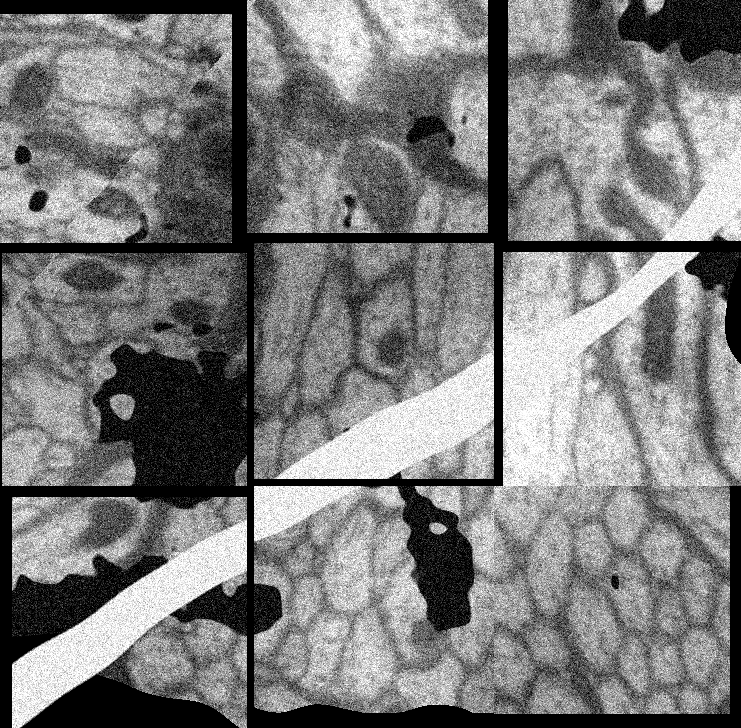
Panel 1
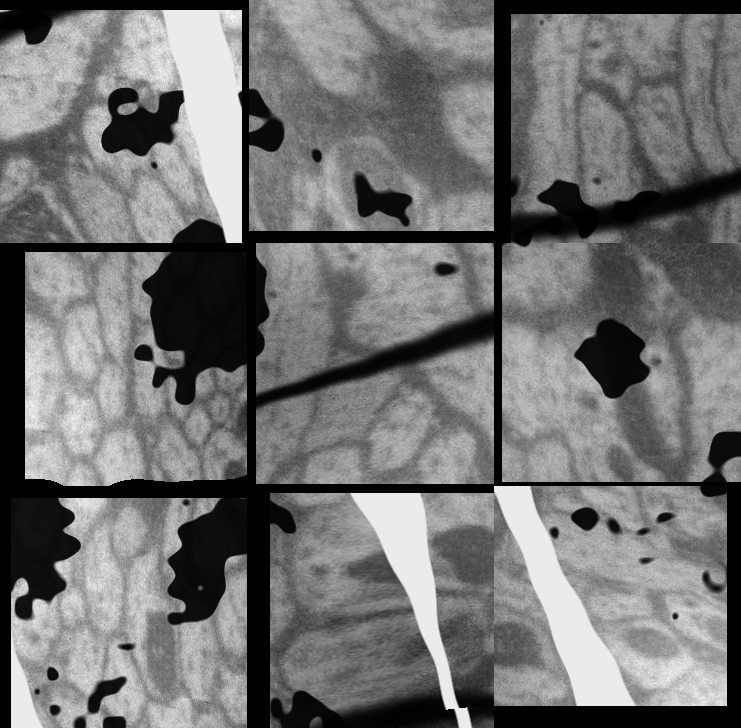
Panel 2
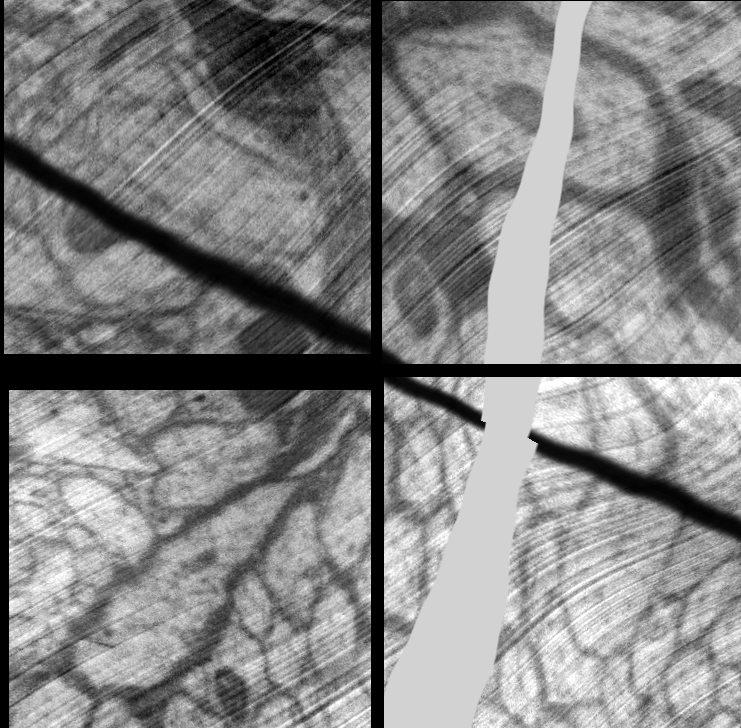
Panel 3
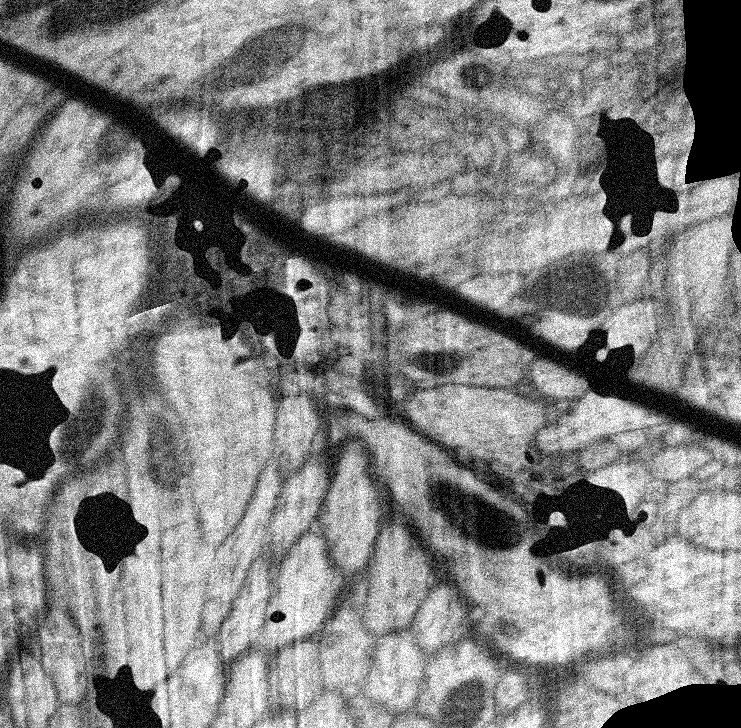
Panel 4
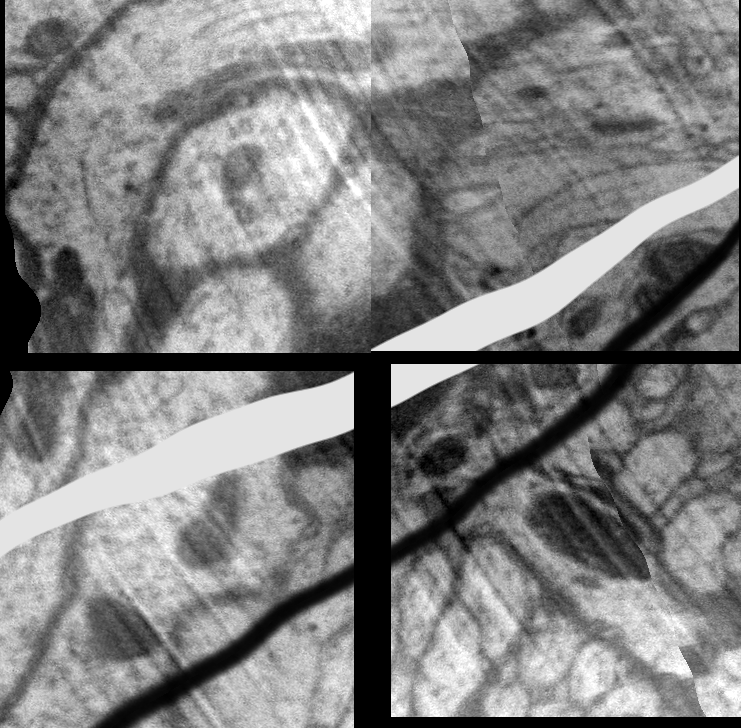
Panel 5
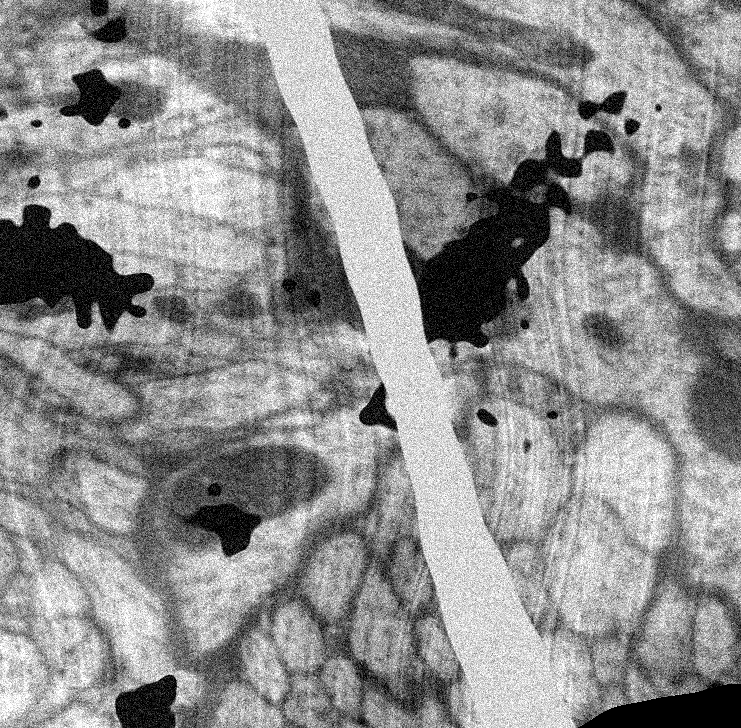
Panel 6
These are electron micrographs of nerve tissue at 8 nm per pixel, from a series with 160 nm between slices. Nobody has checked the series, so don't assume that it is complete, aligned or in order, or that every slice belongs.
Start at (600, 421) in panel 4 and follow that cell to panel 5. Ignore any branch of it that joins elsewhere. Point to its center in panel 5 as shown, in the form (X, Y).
(661, 461)

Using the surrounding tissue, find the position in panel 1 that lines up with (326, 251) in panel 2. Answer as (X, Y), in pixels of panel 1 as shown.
(575, 228)

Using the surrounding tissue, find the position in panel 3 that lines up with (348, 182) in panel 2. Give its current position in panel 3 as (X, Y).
(392, 277)

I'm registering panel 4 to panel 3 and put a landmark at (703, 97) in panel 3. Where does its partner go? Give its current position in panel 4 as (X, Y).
(14, 93)

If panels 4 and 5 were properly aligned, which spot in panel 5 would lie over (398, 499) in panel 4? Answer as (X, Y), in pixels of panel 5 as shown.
(540, 540)

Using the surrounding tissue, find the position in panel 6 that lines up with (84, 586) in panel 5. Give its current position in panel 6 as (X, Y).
(722, 368)

